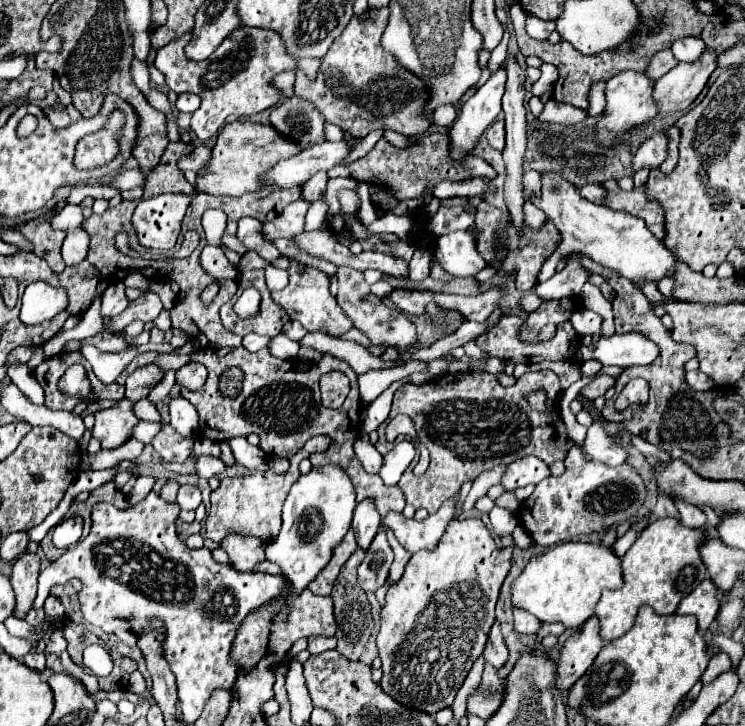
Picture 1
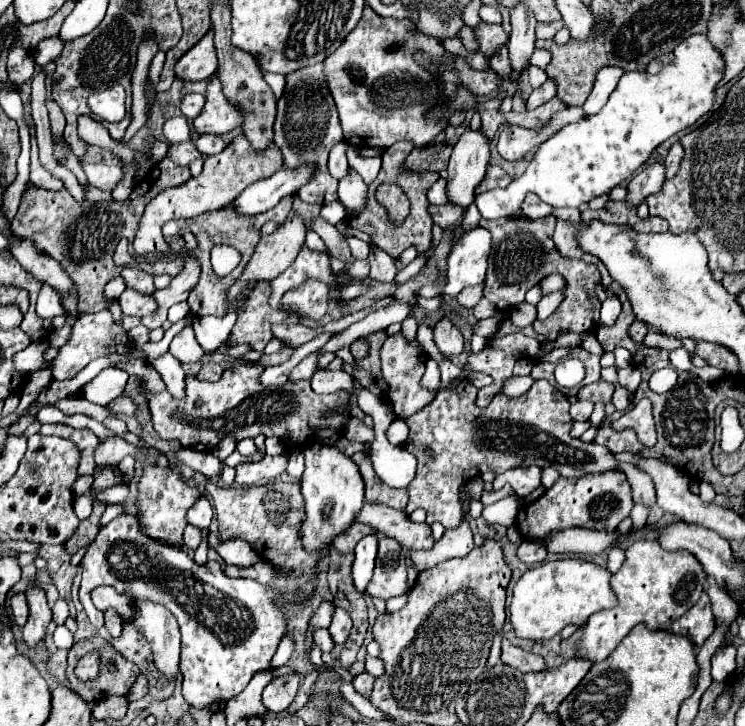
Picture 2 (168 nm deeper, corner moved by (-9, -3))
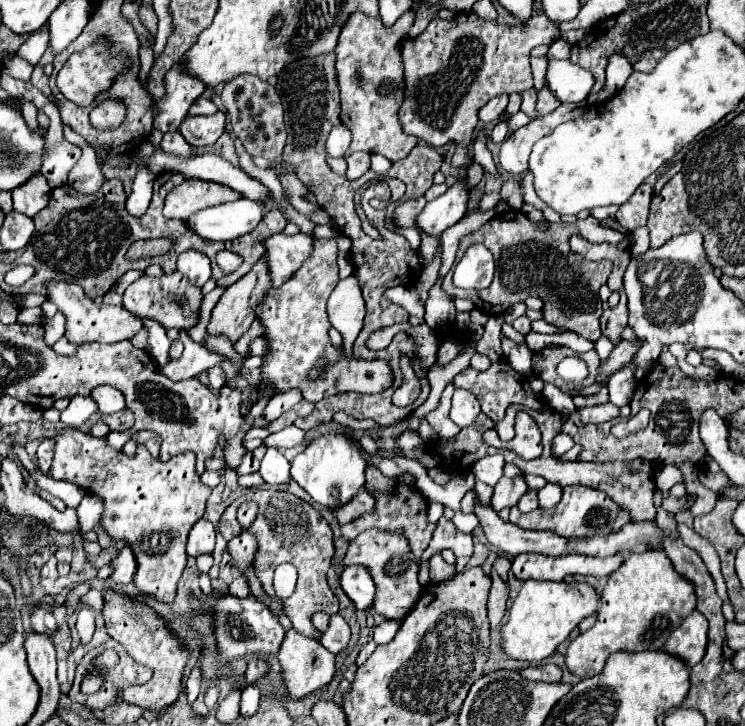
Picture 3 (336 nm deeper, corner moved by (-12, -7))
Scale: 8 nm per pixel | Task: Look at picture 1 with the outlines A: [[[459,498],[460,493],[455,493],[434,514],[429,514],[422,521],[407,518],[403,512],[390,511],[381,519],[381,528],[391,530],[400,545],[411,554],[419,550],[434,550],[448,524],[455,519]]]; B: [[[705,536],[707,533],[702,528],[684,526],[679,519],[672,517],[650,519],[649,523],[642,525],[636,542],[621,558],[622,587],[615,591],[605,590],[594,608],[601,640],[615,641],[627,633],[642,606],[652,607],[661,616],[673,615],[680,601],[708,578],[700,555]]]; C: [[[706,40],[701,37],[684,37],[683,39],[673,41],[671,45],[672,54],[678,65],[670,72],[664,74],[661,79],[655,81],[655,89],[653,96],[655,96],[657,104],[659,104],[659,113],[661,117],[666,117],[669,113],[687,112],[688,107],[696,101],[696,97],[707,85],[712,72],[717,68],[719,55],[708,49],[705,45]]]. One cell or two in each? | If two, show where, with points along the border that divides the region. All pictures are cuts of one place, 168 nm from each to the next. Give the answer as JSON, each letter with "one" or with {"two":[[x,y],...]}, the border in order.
{"A":"one","B":"one","C":{"two":[[706,48],[694,60],[679,62]]}}

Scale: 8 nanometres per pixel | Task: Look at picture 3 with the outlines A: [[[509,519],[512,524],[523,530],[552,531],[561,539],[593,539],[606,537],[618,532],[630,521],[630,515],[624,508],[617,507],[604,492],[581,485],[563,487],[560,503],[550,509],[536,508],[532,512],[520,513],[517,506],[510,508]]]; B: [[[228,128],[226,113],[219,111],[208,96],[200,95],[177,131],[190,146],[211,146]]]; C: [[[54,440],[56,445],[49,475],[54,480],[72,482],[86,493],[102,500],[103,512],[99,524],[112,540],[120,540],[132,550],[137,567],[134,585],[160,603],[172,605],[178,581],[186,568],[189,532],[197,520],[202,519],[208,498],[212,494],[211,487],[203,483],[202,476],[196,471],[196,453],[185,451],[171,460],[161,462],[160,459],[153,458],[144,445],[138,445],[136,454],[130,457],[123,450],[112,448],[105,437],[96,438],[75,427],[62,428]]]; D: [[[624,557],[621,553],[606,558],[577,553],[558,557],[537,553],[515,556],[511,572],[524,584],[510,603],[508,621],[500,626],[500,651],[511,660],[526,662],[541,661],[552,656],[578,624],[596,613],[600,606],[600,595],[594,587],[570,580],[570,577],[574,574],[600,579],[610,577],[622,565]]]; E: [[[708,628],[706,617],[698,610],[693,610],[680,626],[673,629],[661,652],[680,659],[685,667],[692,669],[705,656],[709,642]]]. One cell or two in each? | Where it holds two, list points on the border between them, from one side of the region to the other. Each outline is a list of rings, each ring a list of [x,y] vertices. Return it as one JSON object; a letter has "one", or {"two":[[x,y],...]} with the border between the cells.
{"A":"one","B":{"two":[[218,111],[211,114],[189,115]]},"C":"one","D":{"two":[[569,578],[558,581],[530,578],[524,581]]},"E":"one"}

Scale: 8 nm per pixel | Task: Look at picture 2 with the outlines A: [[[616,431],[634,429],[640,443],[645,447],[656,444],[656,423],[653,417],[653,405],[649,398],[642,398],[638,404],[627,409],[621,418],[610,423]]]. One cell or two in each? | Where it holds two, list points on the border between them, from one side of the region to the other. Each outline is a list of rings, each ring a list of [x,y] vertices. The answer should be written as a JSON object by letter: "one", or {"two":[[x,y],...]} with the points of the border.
{"A":"one"}

